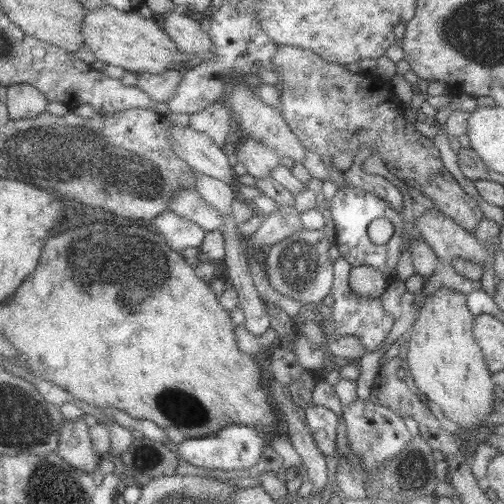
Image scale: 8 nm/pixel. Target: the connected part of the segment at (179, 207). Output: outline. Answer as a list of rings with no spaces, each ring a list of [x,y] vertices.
[[[181,188],[169,202],[168,211],[174,212],[182,218],[196,221],[206,232],[220,230],[225,216],[211,204],[208,204],[200,193],[191,188]]]

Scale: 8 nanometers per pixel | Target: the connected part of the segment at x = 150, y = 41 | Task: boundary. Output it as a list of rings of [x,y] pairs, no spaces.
[[[110,5],[88,9],[81,27],[90,58],[102,60],[105,64],[119,66],[136,74],[142,72],[162,74],[175,67],[183,57],[176,42],[170,38],[155,17],[146,19],[138,10],[118,10]]]

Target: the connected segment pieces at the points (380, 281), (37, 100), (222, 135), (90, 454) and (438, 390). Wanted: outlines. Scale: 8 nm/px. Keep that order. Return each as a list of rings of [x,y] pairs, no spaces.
[[[373,266],[351,267],[349,287],[355,294],[379,298],[389,283],[389,276],[376,270]]]
[[[16,84],[8,88],[7,106],[12,119],[38,118],[48,112],[51,100],[37,86]]]
[[[224,102],[214,103],[190,117],[192,128],[209,136],[219,147],[224,147],[232,120],[231,113]]]
[[[84,417],[66,421],[63,426],[58,456],[72,463],[76,470],[96,473],[96,454],[92,450],[90,434]]]
[[[439,288],[436,293],[424,299],[424,305],[420,307],[408,342],[409,372],[413,375],[416,386],[428,400],[432,400],[444,412],[447,419],[460,426],[460,431],[474,429],[482,424],[490,426],[485,420],[494,410],[496,385],[493,373],[488,369],[482,350],[474,339],[474,320],[474,315],[468,309],[466,295],[456,293],[449,288]]]

